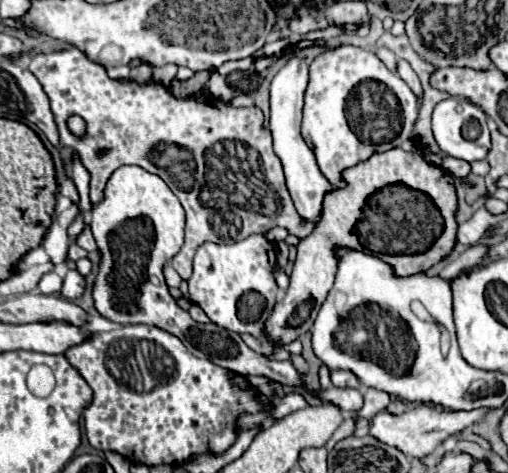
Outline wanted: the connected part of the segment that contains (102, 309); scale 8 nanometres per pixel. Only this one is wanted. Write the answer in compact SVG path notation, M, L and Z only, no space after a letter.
M135 165L119 167L105 187L105 199L93 205L91 231L101 249L101 267L93 291L97 311L115 323L143 323L161 327L177 335L195 357L209 359L219 367L231 369L245 377L263 375L285 387L307 389L303 377L291 361L271 361L251 351L237 333L215 323L201 325L177 307L163 279L163 263L169 261L183 245L185 213L179 199L157 175Z

